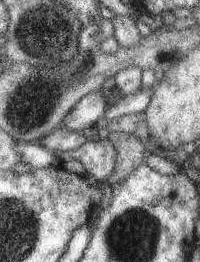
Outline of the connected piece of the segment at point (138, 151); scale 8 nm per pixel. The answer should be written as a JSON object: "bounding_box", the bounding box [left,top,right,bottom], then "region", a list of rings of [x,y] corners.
{"bounding_box":[107,134,146,186],"region":[[[112,134],[107,138],[114,146],[117,153],[116,168],[114,174],[110,174],[108,180],[111,186],[118,184],[122,178],[126,178],[130,172],[133,172],[138,166],[143,164],[144,153],[146,148],[144,145],[145,138],[134,136],[134,134]]]}

